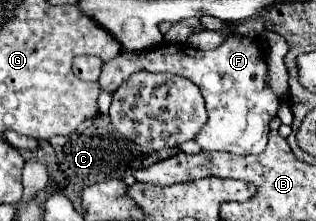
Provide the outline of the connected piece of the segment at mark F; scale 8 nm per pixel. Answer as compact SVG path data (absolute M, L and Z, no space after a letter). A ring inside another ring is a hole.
M228 35L214 51L198 51L190 45L164 43L154 51L128 53L124 51L118 59L112 59L102 67L100 85L104 91L116 91L122 81L138 71L150 73L174 73L190 79L202 91L208 111L208 123L198 133L196 141L204 151L230 151L230 153L262 153L268 143L268 123L276 117L280 97L268 85L268 59L260 39L250 35Z

